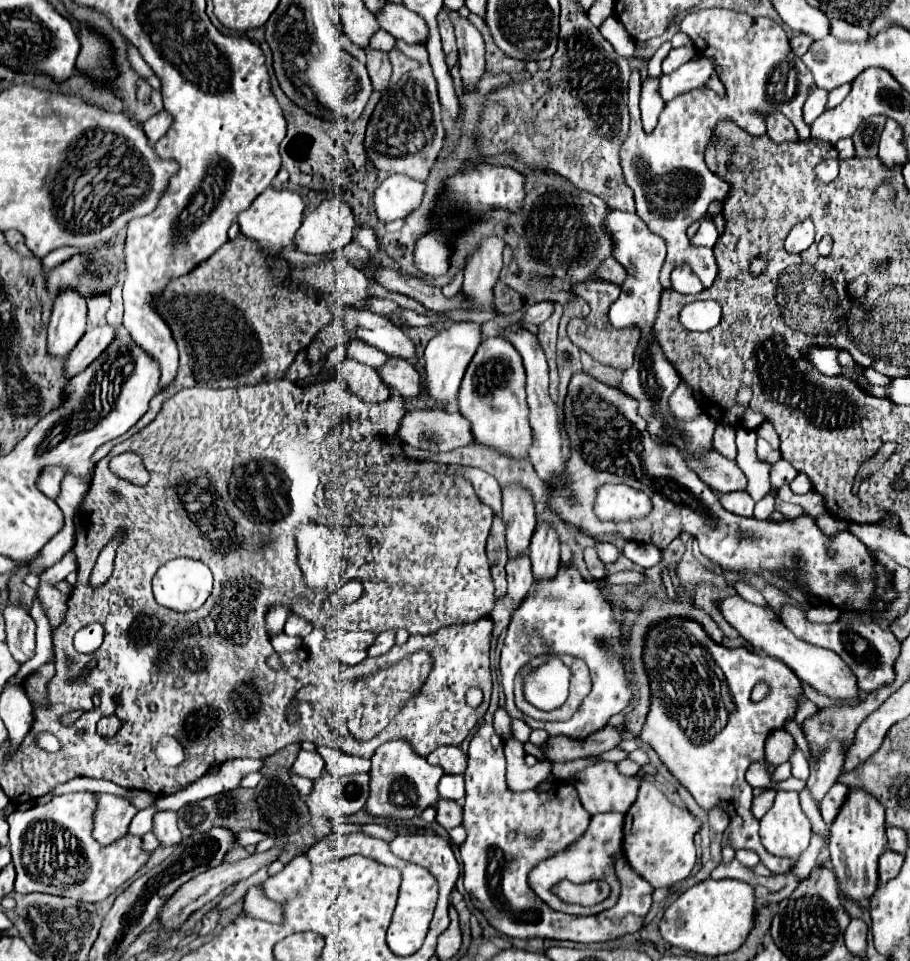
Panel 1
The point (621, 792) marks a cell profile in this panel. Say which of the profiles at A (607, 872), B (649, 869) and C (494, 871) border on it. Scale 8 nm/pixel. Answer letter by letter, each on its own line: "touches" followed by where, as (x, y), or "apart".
A: touches (609, 812)
B: touches (635, 799)
C: touches (579, 798)

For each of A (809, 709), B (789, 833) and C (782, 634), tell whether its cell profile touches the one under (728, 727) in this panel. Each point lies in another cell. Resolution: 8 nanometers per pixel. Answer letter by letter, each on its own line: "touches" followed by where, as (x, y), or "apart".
A: touches (796, 706)
B: touches (767, 849)
C: touches (784, 664)

